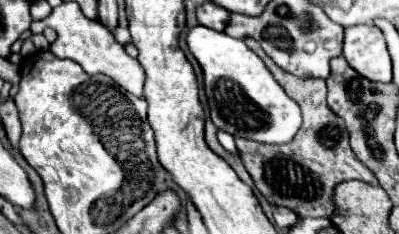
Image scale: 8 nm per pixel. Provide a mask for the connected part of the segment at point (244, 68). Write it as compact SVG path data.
M197 25L187 33L187 47L203 69L209 113L217 129L227 131L233 137L271 145L289 143L295 137L301 127L299 105L281 89L265 63L243 41Z

